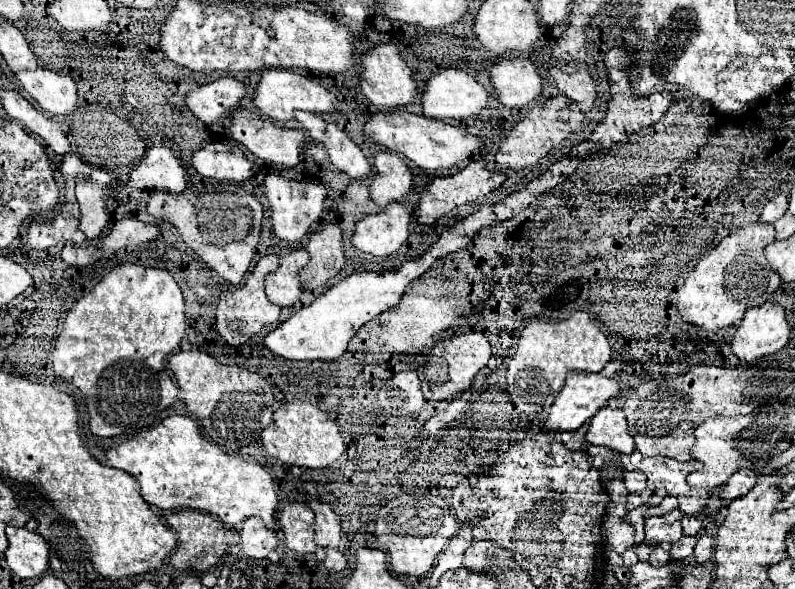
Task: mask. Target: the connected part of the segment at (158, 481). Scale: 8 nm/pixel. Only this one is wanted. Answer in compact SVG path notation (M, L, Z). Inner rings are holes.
M171 415L163 419L153 429L147 429L119 447L109 449L103 463L133 475L143 499L159 509L199 509L215 515L227 527L233 527L247 517L259 517L267 527L275 527L279 501L267 469L239 457L231 457L217 445L203 439L197 421L191 417Z

